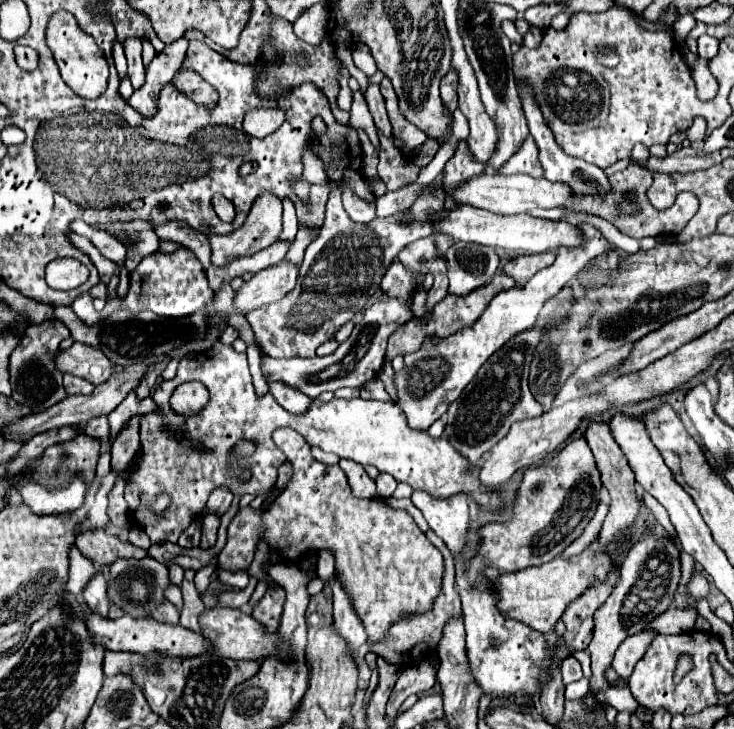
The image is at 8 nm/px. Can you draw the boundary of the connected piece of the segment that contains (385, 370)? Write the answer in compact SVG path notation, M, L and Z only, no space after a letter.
M386 361L386 363L382 365L382 371L378 373L378 377L380 377L380 381L384 383L384 387L386 387L388 395L392 397L392 401L396 403L396 401L398 401L398 391L396 391L396 383L394 383L394 369L392 369L390 361Z

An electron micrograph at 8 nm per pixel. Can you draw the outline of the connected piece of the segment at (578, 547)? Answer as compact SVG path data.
M600 503L598 505L598 511L596 511L596 515L592 517L592 521L590 521L590 525L584 529L584 533L560 555L562 559L572 559L572 557L578 557L578 553L582 553L594 539L598 539L598 531L600 531L600 527L602 527L602 521L604 521L604 517L606 517L606 513L608 513L608 503Z

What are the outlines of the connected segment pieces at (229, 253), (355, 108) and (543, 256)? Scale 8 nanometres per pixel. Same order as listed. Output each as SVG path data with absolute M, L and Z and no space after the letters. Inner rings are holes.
M262 193L246 221L242 227L238 227L236 231L228 233L228 235L210 235L210 243L212 243L212 265L216 267L224 267L228 263L232 263L234 259L240 259L240 257L250 257L250 255L256 255L258 251L266 249L268 245L272 245L282 233L282 201L276 197L276 195L270 195L270 193Z
M356 91L354 97L352 97L352 109L350 109L350 123L348 123L348 127L354 127L354 129L362 127L379 152L379 138L372 115L370 115L370 111L368 111L365 98L362 97L358 91Z
M536 253L536 255L518 255L514 259L510 259L506 265L504 265L504 273L508 273L510 277L516 279L516 285L522 287L530 277L532 273L552 265L556 259L556 253Z

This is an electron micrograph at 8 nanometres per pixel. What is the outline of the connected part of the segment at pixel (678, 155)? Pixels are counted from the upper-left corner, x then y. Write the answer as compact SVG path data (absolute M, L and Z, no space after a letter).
M682 147L680 151L676 149L676 153L672 155L666 155L664 159L658 159L658 157L650 157L646 167L650 171L662 171L662 173L674 173L674 171L680 171L680 173L692 173L692 171L704 171L704 169L710 169L712 161L710 159L704 159L700 151L694 151L692 147Z

